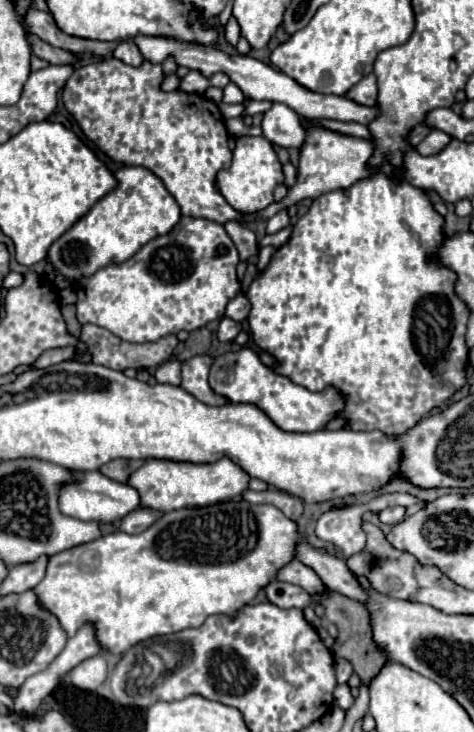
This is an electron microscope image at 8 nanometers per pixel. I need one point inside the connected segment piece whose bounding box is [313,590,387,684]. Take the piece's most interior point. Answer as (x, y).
(354, 643)

